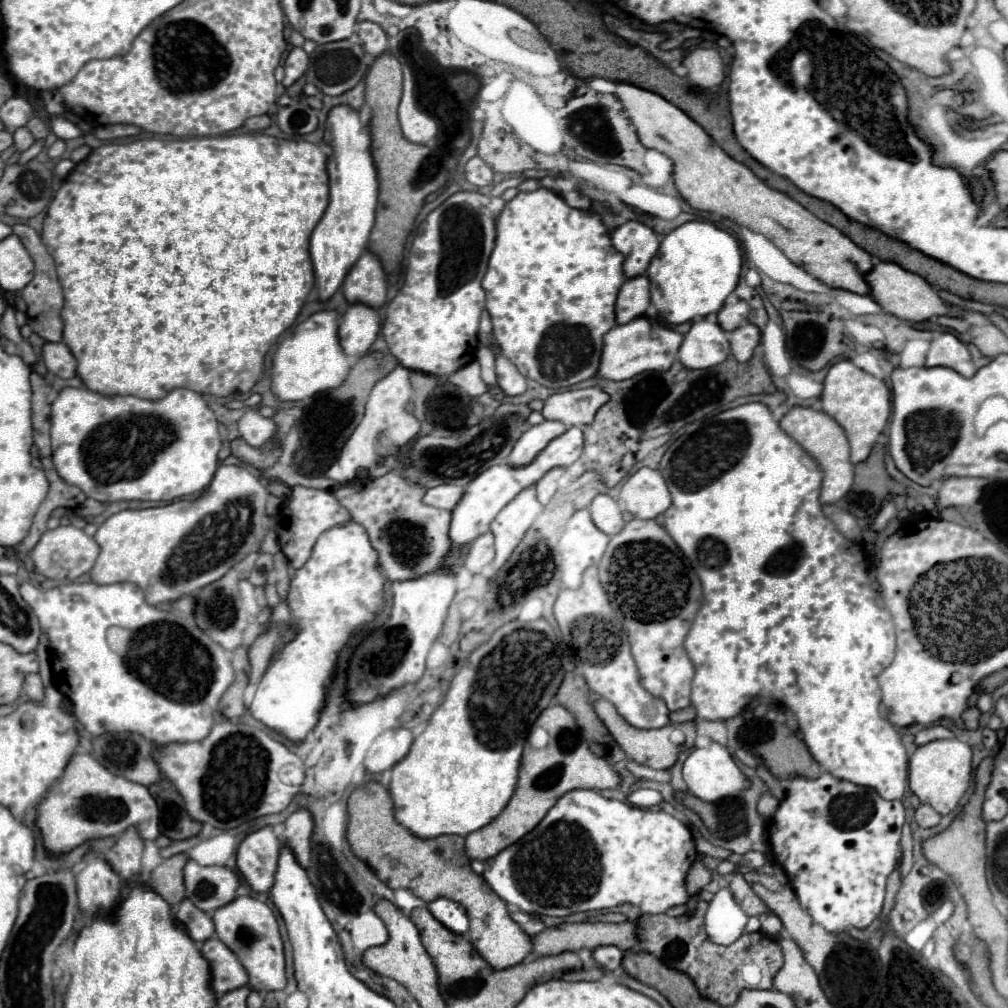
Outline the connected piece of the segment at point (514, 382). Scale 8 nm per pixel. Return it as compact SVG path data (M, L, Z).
M491 338L491 346L495 352L495 368L497 368L497 386L507 394L507 396L519 396L527 390L527 380L525 376L521 376L521 372L517 370L517 366L511 360L505 360L505 356L501 356L499 344Z

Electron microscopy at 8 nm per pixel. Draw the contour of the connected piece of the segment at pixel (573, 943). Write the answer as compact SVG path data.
M583 922L583 924L561 924L555 928L545 928L545 932L531 938L533 956L561 954L565 950L577 952L581 948L599 948L613 944L621 950L637 948L637 934L633 922L605 924L605 922Z

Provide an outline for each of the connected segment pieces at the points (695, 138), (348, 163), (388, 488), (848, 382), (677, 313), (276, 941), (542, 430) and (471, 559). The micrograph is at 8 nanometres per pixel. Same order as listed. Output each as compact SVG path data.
M617 82L615 86L615 96L623 104L623 112L627 114L629 122L637 128L639 142L645 148L659 150L673 160L675 186L691 208L721 214L739 226L763 234L793 264L801 266L827 286L869 294L869 286L863 276L873 266L871 254L851 242L835 226L819 220L787 194L769 188L747 166L727 156L693 118L667 102L663 96L625 82Z
M349 106L333 108L325 124L325 142L333 148L327 162L331 194L329 206L315 226L309 246L317 278L317 296L321 302L329 300L339 290L347 272L367 250L377 206L377 172L369 152L371 136L369 126L361 122L361 116Z
M387 472L375 480L353 480L337 488L337 502L349 510L351 518L367 528L373 548L379 552L379 566L389 582L411 580L437 570L455 548L449 540L451 512L425 506L421 502L427 488L411 486L397 472Z
M839 360L829 368L825 376L821 402L823 412L827 416L833 416L833 420L837 420L841 428L845 428L845 434L851 444L851 462L857 464L867 460L873 444L877 442L877 436L887 426L891 414L891 394L885 382L863 372L851 360Z
M693 220L671 230L645 272L651 282L651 302L659 318L667 324L683 324L697 316L719 312L725 298L737 286L741 264L739 242L709 222Z
M237 896L237 900L225 904L225 908L217 908L213 912L217 938L241 960L249 982L247 986L255 992L271 992L285 988L285 958L283 958L283 942L279 934L279 926L273 910L257 898Z
M545 420L537 426L531 426L529 430L523 432L523 436L517 440L517 444L513 446L513 452L509 454L507 464L513 468L523 468L525 464L531 464L541 450L557 436L561 436L567 430L565 424L561 422L553 422L553 420Z
M487 532L483 536L479 536L467 550L465 562L463 566L473 572L473 574L481 574L483 570L487 570L487 566L493 562L493 534Z

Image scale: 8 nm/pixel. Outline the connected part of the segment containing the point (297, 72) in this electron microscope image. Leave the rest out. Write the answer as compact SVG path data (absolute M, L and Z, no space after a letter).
M293 48L285 60L285 78L283 86L291 86L295 80L299 80L309 66L309 56L303 48Z

